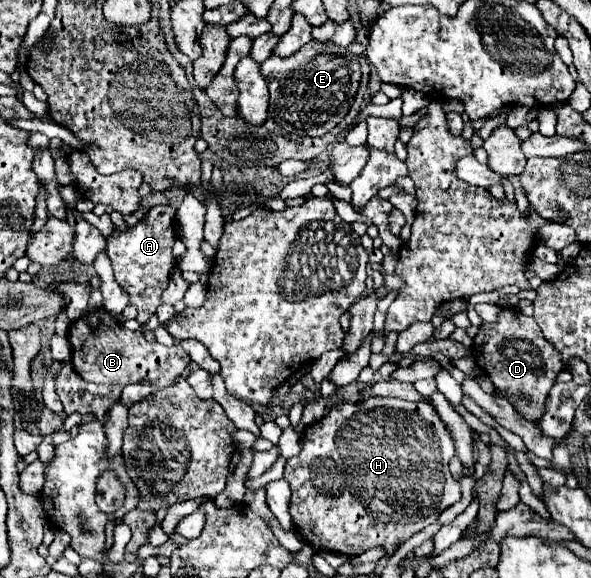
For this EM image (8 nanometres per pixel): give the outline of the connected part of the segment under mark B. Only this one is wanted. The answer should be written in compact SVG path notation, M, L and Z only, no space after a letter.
M103 307L71 321L67 341L73 349L71 365L75 373L91 383L121 387L129 383L151 383L155 389L165 389L167 385L173 385L191 363L189 355L179 345L165 347L157 341L149 343L141 331L127 331Z

